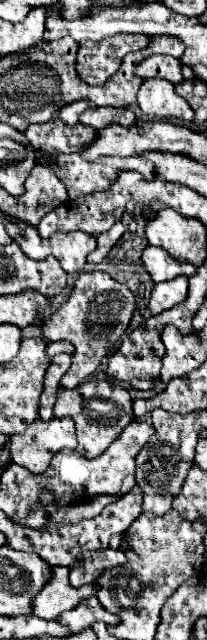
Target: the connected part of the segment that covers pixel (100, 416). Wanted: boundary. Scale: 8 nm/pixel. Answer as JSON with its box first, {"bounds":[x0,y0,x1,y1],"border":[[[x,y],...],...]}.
{"bounds":[54,380,134,458],"border":[[[86,380],[72,390],[60,388],[54,404],[54,416],[70,416],[76,422],[76,436],[78,436],[76,450],[88,458],[100,456],[120,436],[120,432],[130,422],[134,422],[132,398],[128,390],[114,386],[106,380]]]}

